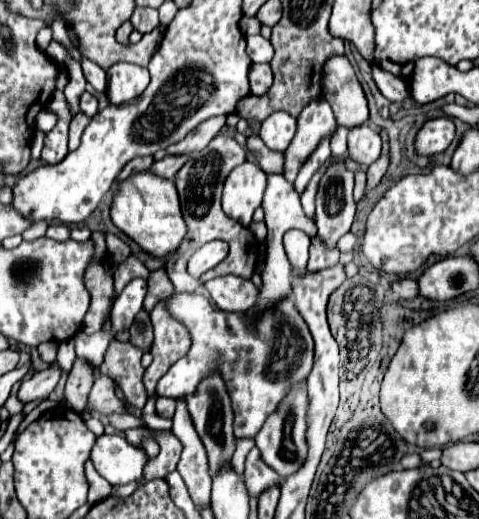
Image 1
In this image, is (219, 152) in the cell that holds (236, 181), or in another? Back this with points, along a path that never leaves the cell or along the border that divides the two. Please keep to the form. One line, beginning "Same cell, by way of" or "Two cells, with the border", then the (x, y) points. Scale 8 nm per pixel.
Two cells, with the border (247, 161), (233, 168), (233, 171), (227, 176), (222, 191), (222, 209), (229, 218), (232, 218), (235, 222), (240, 222), (243, 226), (249, 227)

